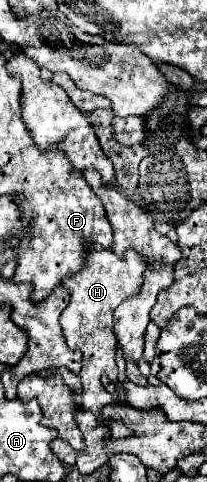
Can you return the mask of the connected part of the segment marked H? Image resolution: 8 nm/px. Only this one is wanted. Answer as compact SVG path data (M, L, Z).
M91 244L91 248L87 248L87 260L83 262L81 270L63 282L65 288L71 290L71 300L61 316L61 326L67 344L73 350L83 352L83 368L79 374L83 384L83 410L101 412L105 404L117 403L117 398L123 396L123 392L109 394L101 384L101 376L118 377L115 370L117 340L113 334L113 310L139 290L139 284L143 282L143 270L145 260L139 252L127 250L123 256L115 256L111 250Z

